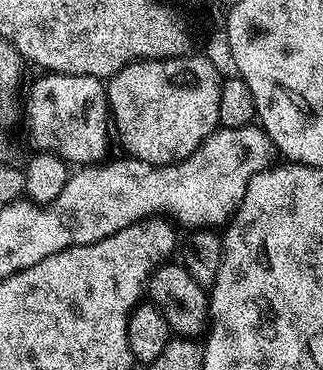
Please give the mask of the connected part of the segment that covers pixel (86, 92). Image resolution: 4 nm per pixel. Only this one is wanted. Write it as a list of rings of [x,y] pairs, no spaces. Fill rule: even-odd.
[[[46,72],[41,75],[43,78],[35,84],[30,90],[30,99],[24,102],[24,118],[30,121],[30,138],[38,145],[37,149],[42,152],[49,152],[70,164],[98,164],[107,157],[106,149],[110,146],[110,138],[112,142],[112,115],[110,113],[110,101],[106,98],[107,83],[101,78],[94,78],[90,74],[88,76],[80,76],[79,74],[59,74],[57,72]]]

